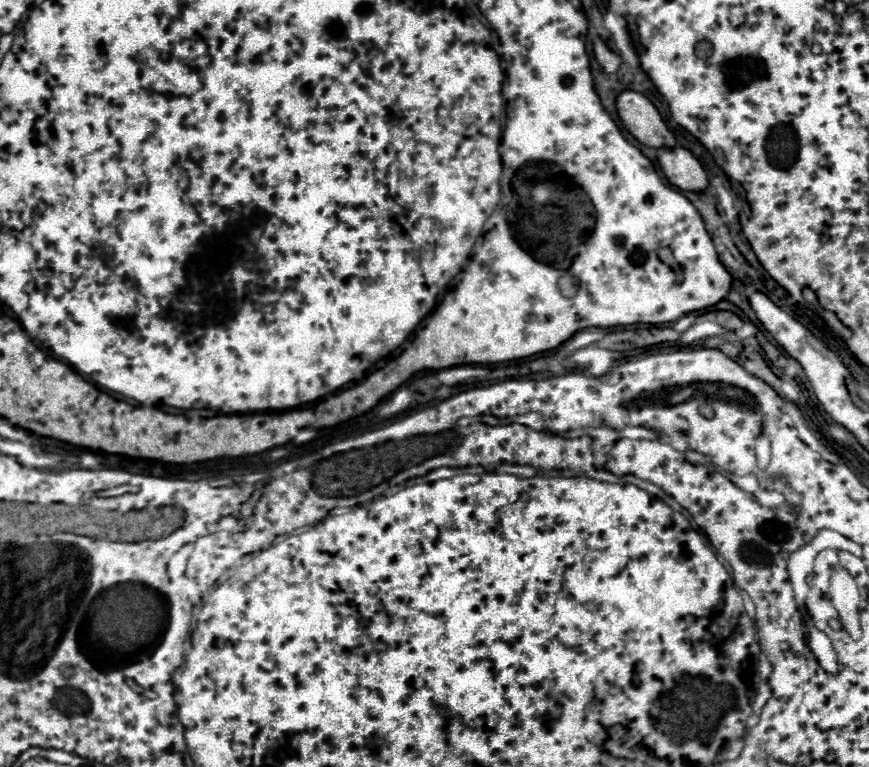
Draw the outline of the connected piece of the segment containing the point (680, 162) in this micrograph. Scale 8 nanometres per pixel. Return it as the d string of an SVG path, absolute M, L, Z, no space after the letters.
M674 146L670 150L658 148L658 164L672 186L692 192L706 190L708 176L702 164L686 148L682 146Z

